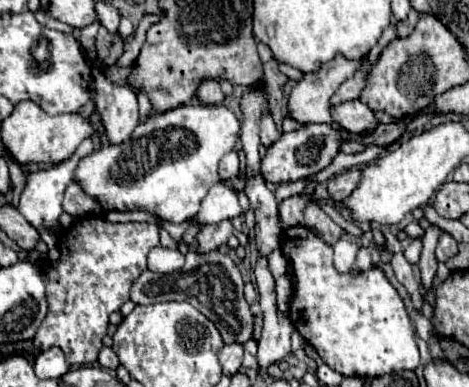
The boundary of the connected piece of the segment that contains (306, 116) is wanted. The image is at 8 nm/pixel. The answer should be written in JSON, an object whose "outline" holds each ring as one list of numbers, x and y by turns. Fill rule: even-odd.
{"outline":[[336,55,332,61,324,63,318,71,312,71,312,73,306,73,302,77,302,81,298,81,298,85,292,89,292,95,290,95,290,101,288,101,288,109,290,109,290,115,300,121,300,123,326,123,326,125,332,125,336,129,336,121,332,121,332,115,330,115,330,97,338,91,338,87,350,79,356,69,360,69,360,65,364,63,364,57,360,59,348,59,344,55]]}

